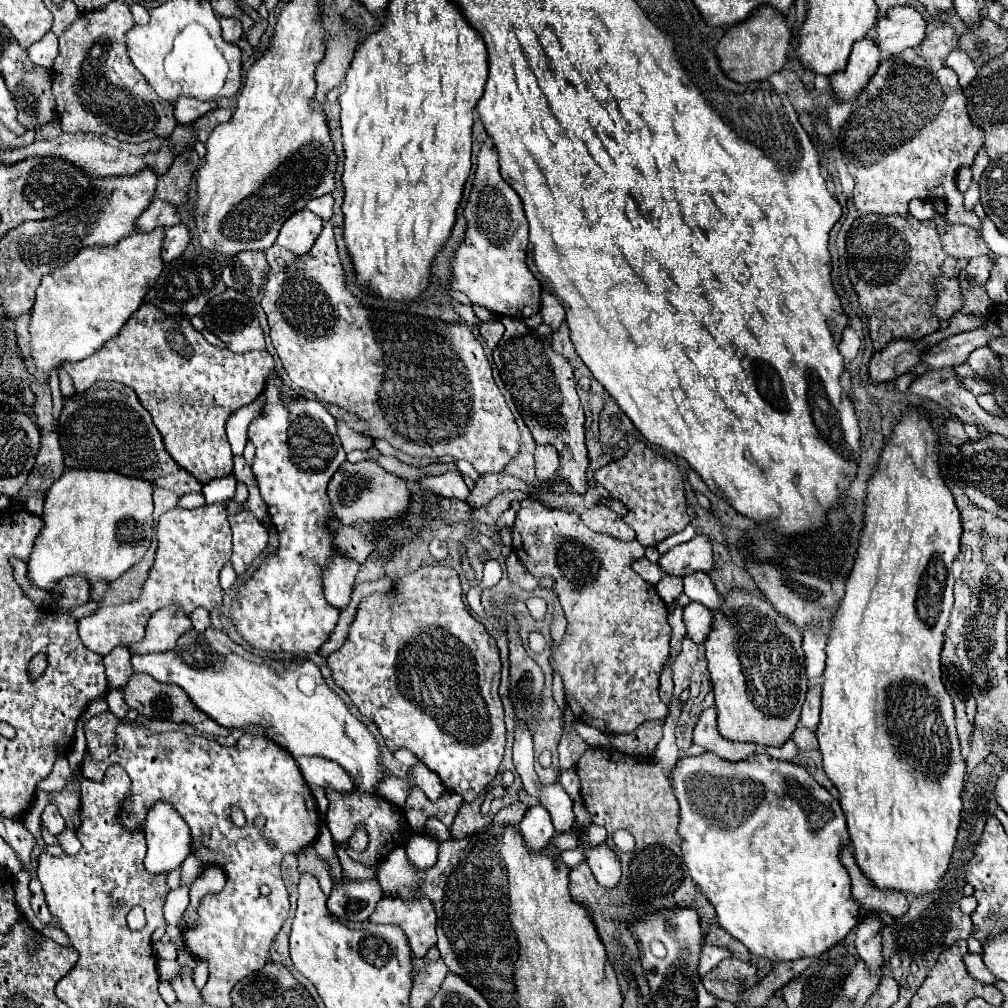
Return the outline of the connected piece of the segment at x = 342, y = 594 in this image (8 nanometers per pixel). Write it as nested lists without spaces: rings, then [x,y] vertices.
[[[337,554],[333,558],[331,566],[323,572],[323,590],[329,604],[333,604],[339,610],[343,610],[349,604],[357,572],[359,564],[349,556]]]

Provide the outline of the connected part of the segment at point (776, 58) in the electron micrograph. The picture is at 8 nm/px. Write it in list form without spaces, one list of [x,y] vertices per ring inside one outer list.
[[[761,6],[745,22],[731,26],[725,36],[715,46],[715,56],[727,78],[747,84],[757,80],[767,80],[773,72],[779,72],[787,64],[787,50],[791,42],[791,32],[787,28],[785,16],[775,8]]]

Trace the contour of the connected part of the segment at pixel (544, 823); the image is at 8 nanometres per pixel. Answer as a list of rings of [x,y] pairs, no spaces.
[[[541,804],[531,806],[527,810],[525,818],[519,822],[519,830],[521,830],[527,846],[535,852],[543,850],[555,834],[553,824],[551,824],[551,816]]]

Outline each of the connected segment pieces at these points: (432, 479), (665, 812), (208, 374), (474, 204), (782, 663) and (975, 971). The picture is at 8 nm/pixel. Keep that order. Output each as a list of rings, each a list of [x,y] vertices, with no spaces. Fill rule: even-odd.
[[[447,472],[441,476],[425,476],[421,478],[421,484],[435,492],[439,498],[455,498],[455,500],[467,500],[469,488],[463,482],[459,472]]]
[[[587,748],[585,754],[581,756],[581,760],[577,762],[577,774],[581,778],[581,796],[583,802],[587,806],[587,810],[593,814],[593,822],[601,824],[607,828],[607,842],[613,842],[613,832],[619,828],[627,828],[633,836],[635,836],[635,848],[627,854],[619,854],[621,858],[621,866],[623,866],[623,876],[617,888],[613,890],[605,890],[599,888],[599,884],[595,882],[591,870],[587,868],[587,864],[579,864],[571,870],[571,896],[573,900],[585,904],[591,912],[593,912],[593,920],[597,926],[597,932],[607,948],[609,960],[615,968],[615,972],[619,976],[629,976],[633,974],[633,978],[637,980],[641,994],[647,1002],[651,1002],[649,998],[649,986],[647,986],[647,978],[645,972],[639,964],[639,950],[637,944],[631,936],[631,932],[627,930],[627,924],[647,912],[655,912],[655,910],[663,910],[663,908],[677,908],[677,906],[693,906],[699,912],[699,918],[703,920],[703,928],[707,932],[705,942],[707,944],[715,944],[715,946],[725,946],[727,950],[733,952],[735,958],[749,962],[751,954],[747,948],[743,948],[741,942],[737,942],[733,936],[729,936],[727,932],[723,932],[723,928],[719,926],[719,922],[715,920],[715,910],[711,906],[711,902],[703,896],[701,890],[697,890],[695,882],[691,880],[689,872],[685,870],[685,862],[683,862],[683,854],[681,854],[681,838],[677,832],[679,826],[679,804],[677,798],[671,790],[671,782],[669,778],[663,774],[663,770],[657,764],[651,764],[647,758],[643,756],[629,756],[629,754],[621,754],[617,750],[601,750],[601,748]]]
[[[145,302],[127,320],[121,332],[99,352],[79,362],[63,362],[63,368],[73,378],[77,392],[85,392],[97,380],[115,380],[133,388],[141,404],[153,416],[153,422],[165,440],[165,448],[175,458],[175,462],[199,478],[199,482],[209,482],[233,472],[233,454],[227,442],[225,422],[235,410],[251,404],[255,396],[261,394],[261,388],[265,388],[267,376],[273,368],[273,356],[267,350],[233,354],[231,350],[215,348],[201,336],[201,332],[193,328],[185,316],[169,316],[155,304]]]
[[[485,142],[477,156],[477,172],[471,186],[471,196],[465,204],[463,216],[467,222],[465,236],[461,244],[457,246],[453,258],[451,258],[451,288],[461,290],[473,304],[485,306],[489,312],[497,316],[509,316],[509,318],[529,318],[539,312],[541,308],[541,284],[539,280],[529,272],[525,264],[525,250],[527,250],[527,218],[523,212],[521,198],[517,192],[501,178],[499,174],[499,160],[497,150],[493,144]]]
[[[731,590],[723,598],[721,610],[713,610],[713,618],[713,628],[703,646],[715,692],[715,708],[719,712],[719,732],[727,740],[735,742],[757,742],[761,746],[785,744],[799,722],[801,706],[809,688],[805,674],[805,652],[801,648],[801,630],[791,620],[775,612],[771,602],[747,590]],[[757,698],[761,700],[761,706],[753,702]]]
[[[967,952],[967,956],[963,956],[965,960],[965,966],[967,970],[971,972],[971,976],[975,976],[979,982],[985,982],[985,984],[995,984],[995,976],[989,972],[989,968],[983,964],[981,960],[981,954],[971,954]]]

